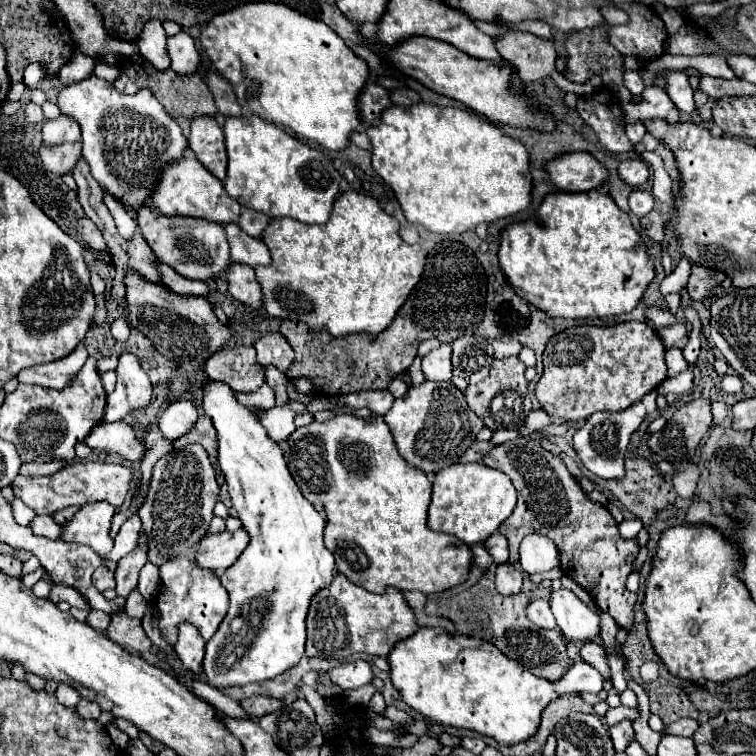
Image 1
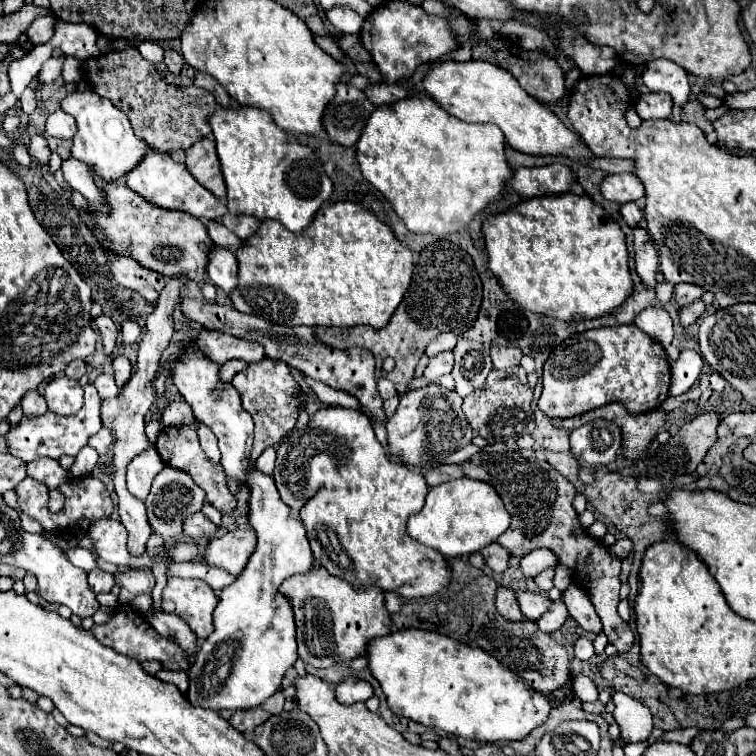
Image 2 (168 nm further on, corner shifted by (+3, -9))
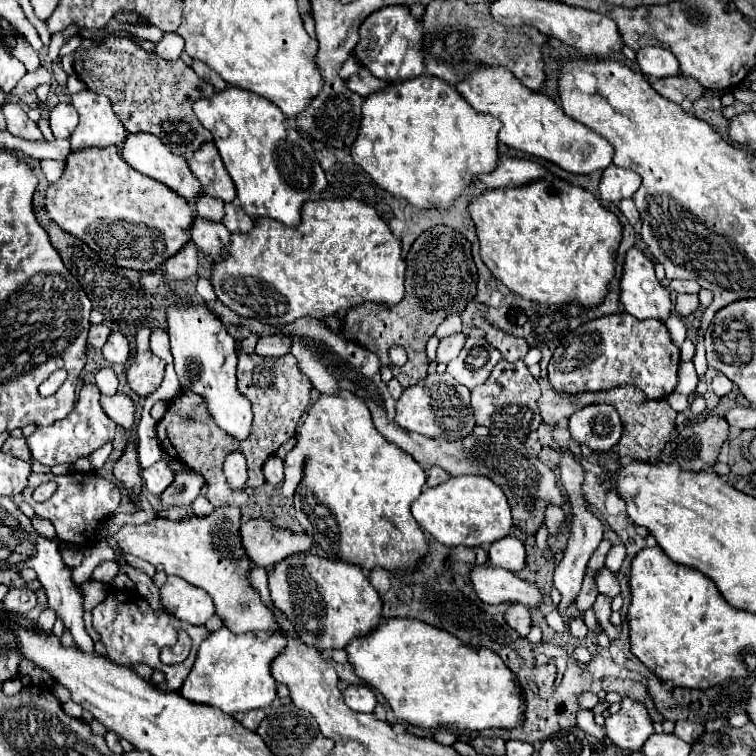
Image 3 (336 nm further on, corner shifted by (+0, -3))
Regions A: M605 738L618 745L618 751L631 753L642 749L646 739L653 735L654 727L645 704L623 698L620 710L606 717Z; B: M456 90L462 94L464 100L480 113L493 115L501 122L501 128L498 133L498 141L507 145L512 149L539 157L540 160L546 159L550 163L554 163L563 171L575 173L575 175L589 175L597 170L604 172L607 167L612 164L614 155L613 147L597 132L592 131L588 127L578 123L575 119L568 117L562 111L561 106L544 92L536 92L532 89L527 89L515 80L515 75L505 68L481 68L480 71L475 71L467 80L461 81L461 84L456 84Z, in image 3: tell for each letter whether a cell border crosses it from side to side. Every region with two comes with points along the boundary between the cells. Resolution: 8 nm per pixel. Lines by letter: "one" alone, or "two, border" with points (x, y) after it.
A: one
B: one

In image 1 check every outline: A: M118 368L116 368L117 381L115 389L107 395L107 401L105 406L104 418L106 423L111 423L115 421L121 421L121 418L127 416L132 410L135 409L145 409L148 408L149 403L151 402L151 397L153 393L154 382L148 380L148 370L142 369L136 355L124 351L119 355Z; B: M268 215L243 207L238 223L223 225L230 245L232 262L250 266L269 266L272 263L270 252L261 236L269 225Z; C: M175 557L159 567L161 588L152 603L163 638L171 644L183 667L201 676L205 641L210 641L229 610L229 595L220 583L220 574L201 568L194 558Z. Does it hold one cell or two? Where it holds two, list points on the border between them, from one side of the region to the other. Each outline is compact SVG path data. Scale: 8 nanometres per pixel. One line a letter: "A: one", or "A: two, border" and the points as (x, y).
A: one
B: two, border (237, 223), (250, 236), (260, 239)
C: two, border (205, 640), (193, 624), (189, 621), (183, 621), (177, 627), (177, 636), (173, 647)

